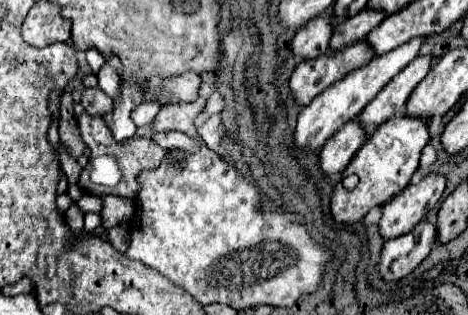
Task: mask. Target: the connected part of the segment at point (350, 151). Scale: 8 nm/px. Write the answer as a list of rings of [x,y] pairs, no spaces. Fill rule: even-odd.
[[[353,119],[345,125],[345,129],[337,131],[327,145],[319,151],[319,169],[325,177],[331,177],[335,173],[341,173],[353,155],[359,151],[359,147],[365,141],[365,133],[359,127],[359,121]]]

